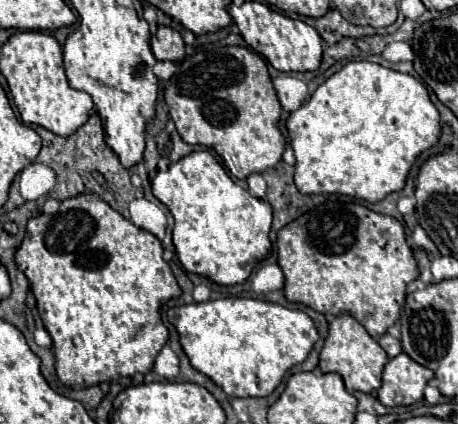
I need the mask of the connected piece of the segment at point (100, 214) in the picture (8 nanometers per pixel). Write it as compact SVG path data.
M80 194L60 202L56 214L40 214L28 220L16 262L30 280L40 318L52 336L56 372L62 384L86 388L152 370L158 352L168 340L160 306L182 294L168 262L162 258L162 244L154 234L136 228L96 194Z

